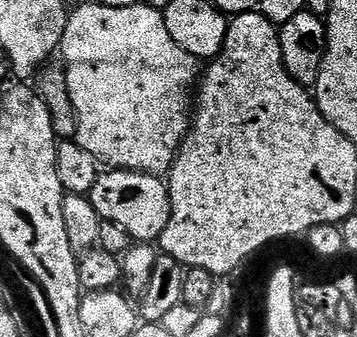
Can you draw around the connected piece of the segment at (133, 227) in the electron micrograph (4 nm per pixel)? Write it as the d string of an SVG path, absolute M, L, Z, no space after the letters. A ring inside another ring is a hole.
M105 170L97 177L90 194L94 209L98 209L105 224L117 227L137 243L155 244L160 234L170 225L170 193L168 184L159 175L147 175L141 171Z

